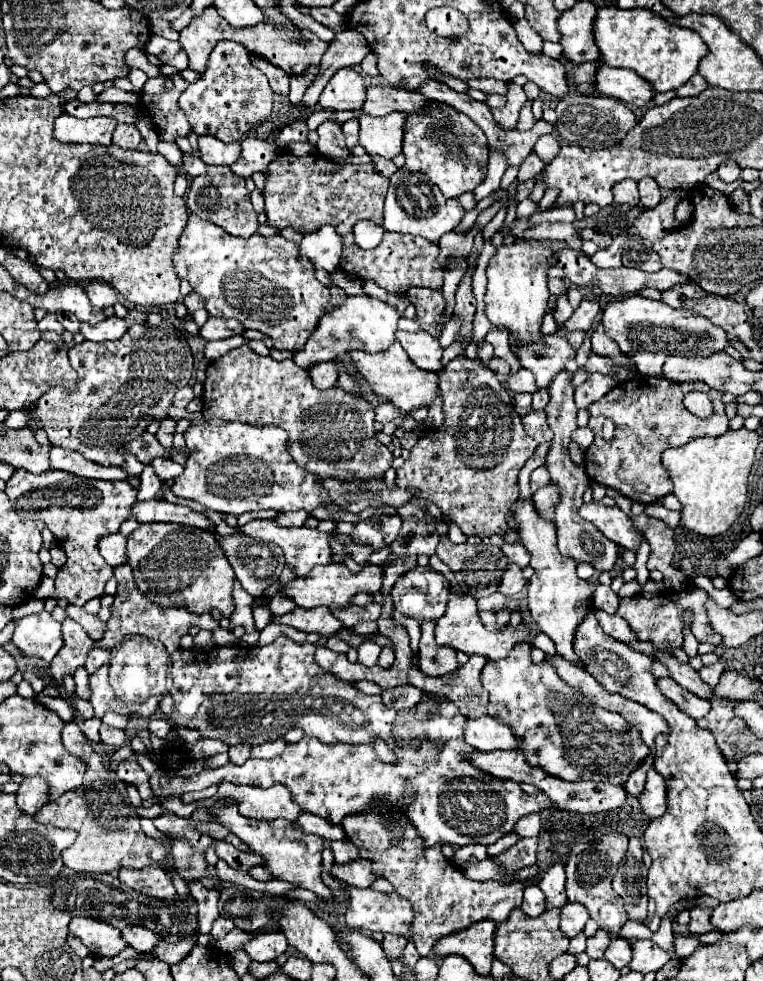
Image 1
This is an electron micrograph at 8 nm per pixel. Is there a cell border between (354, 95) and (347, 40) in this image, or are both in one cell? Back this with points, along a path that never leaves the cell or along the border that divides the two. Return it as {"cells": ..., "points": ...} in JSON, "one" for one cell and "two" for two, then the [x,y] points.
{"cells":"two","points":[[319,103],[320,95],[326,83],[328,83],[338,69],[358,67]]}

